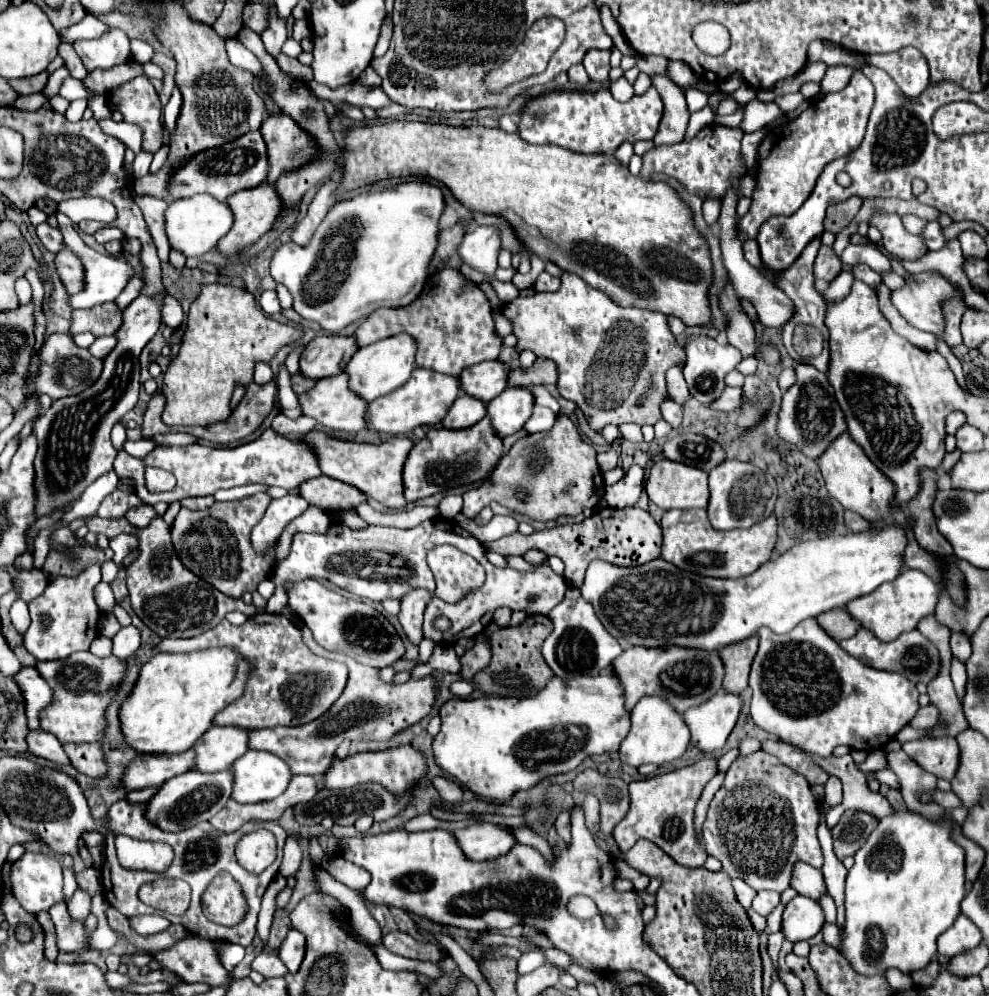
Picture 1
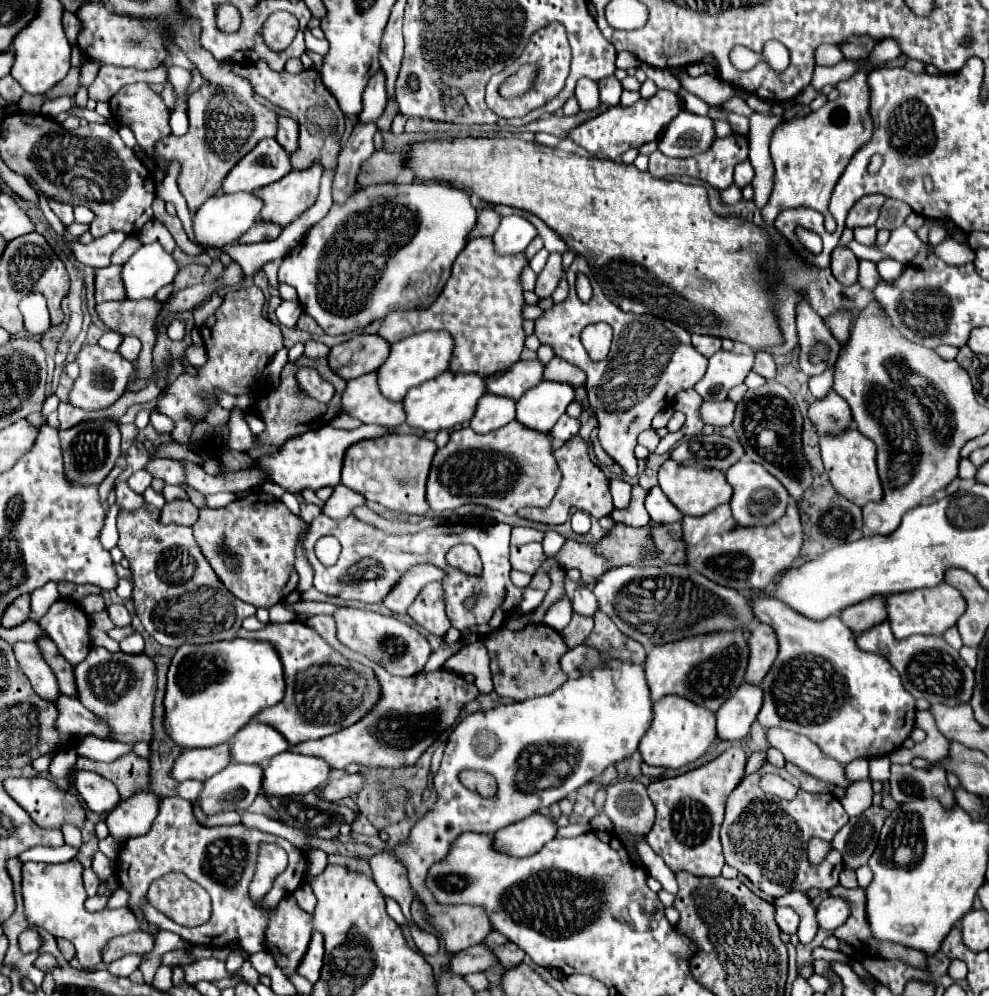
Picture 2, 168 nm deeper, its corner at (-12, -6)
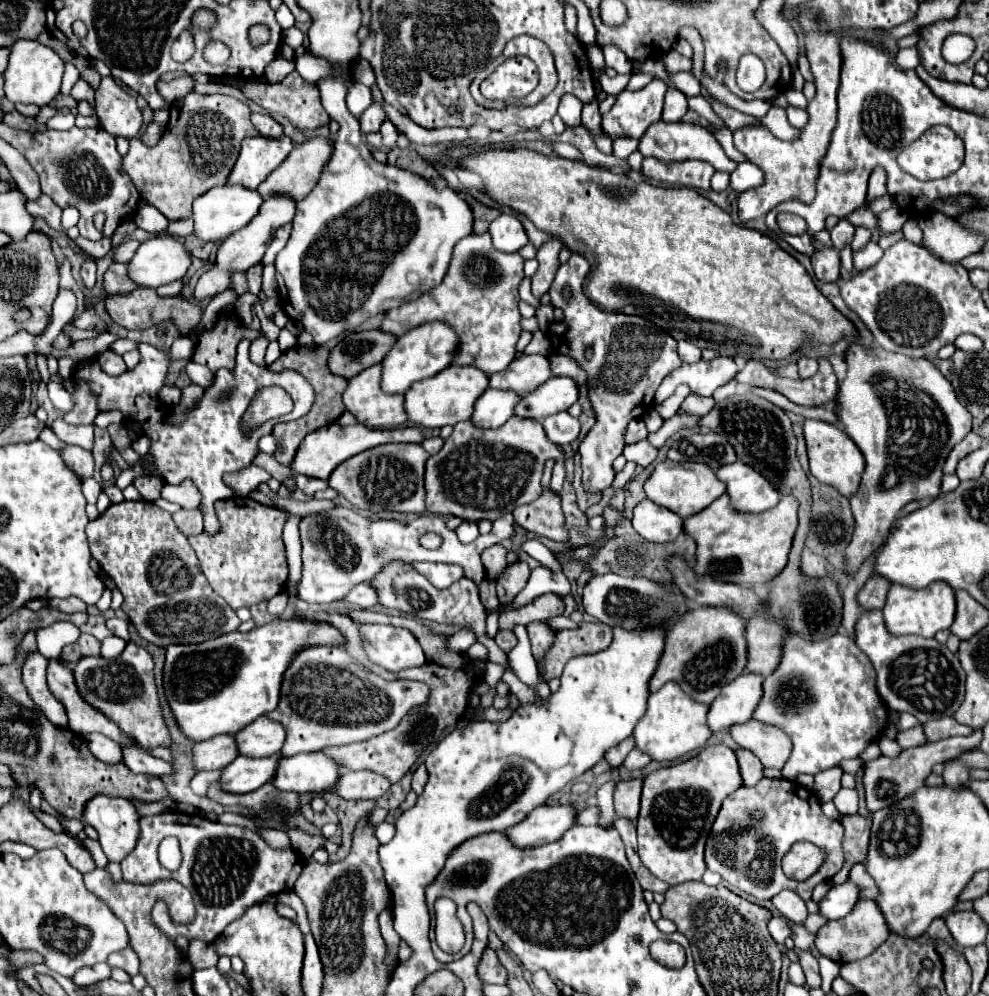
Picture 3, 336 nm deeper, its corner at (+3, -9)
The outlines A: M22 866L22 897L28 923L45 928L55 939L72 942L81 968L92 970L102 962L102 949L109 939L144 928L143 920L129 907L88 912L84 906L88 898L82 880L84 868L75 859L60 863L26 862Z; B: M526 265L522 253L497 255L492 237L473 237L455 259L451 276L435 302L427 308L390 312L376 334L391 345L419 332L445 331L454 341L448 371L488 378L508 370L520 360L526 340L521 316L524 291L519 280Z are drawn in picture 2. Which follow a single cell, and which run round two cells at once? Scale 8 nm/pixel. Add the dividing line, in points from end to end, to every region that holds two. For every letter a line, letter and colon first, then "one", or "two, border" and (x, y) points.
A: one
B: one

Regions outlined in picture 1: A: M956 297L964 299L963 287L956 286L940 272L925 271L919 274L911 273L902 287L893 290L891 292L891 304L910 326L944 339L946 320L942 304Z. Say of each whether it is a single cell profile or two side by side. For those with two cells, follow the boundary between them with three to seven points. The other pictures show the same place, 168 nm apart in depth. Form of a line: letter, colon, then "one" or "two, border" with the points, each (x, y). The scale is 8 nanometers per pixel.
A: one

